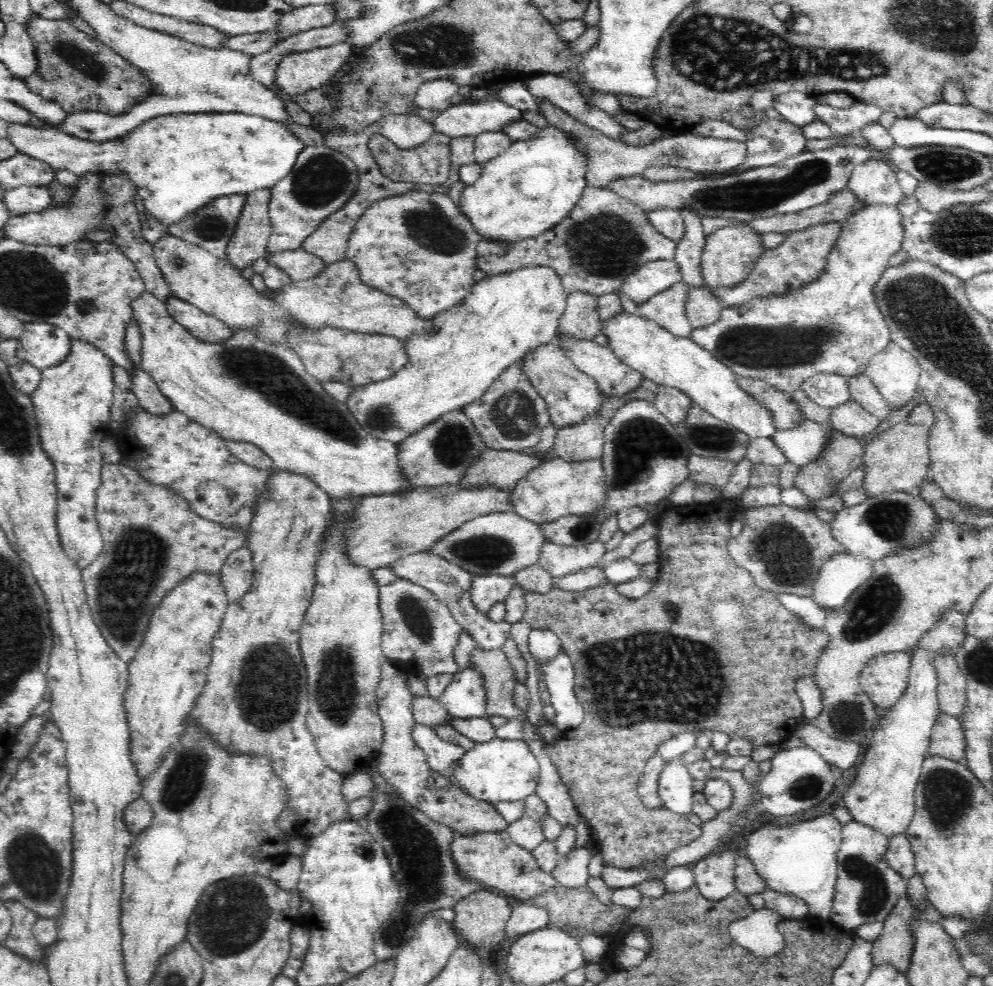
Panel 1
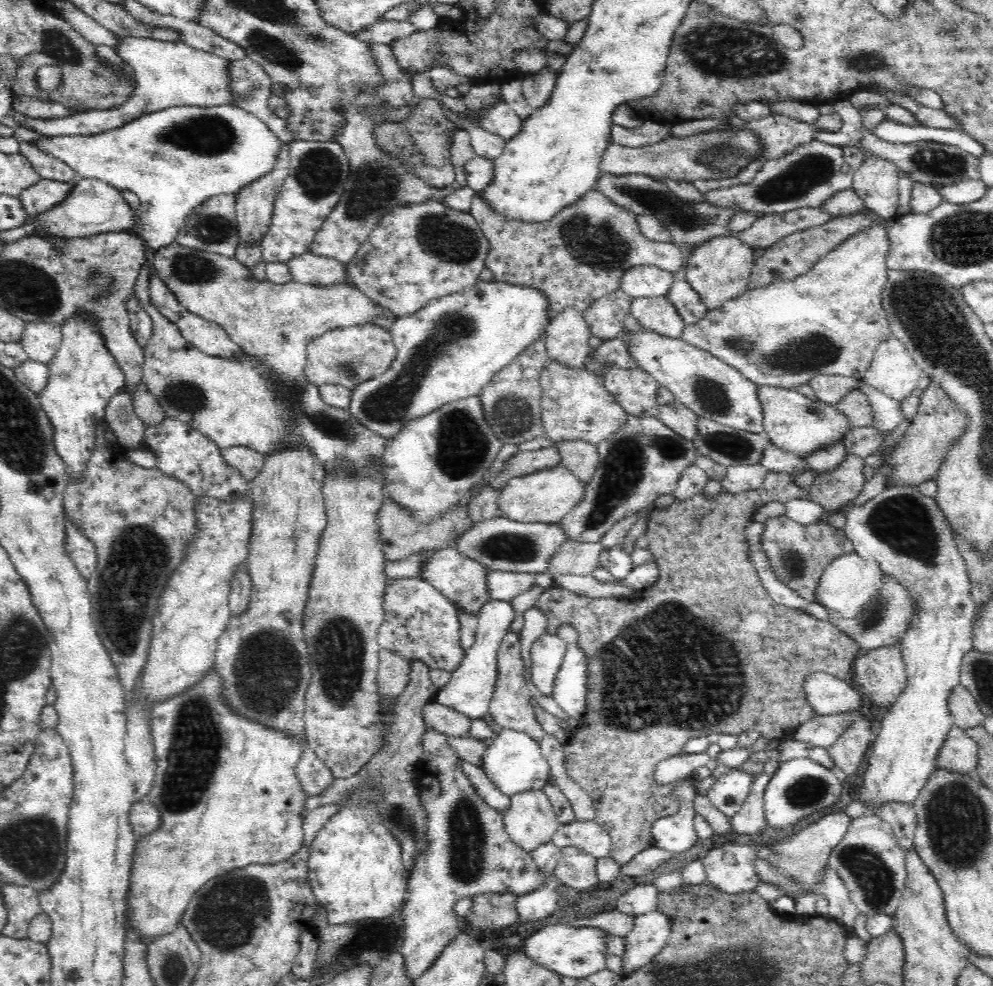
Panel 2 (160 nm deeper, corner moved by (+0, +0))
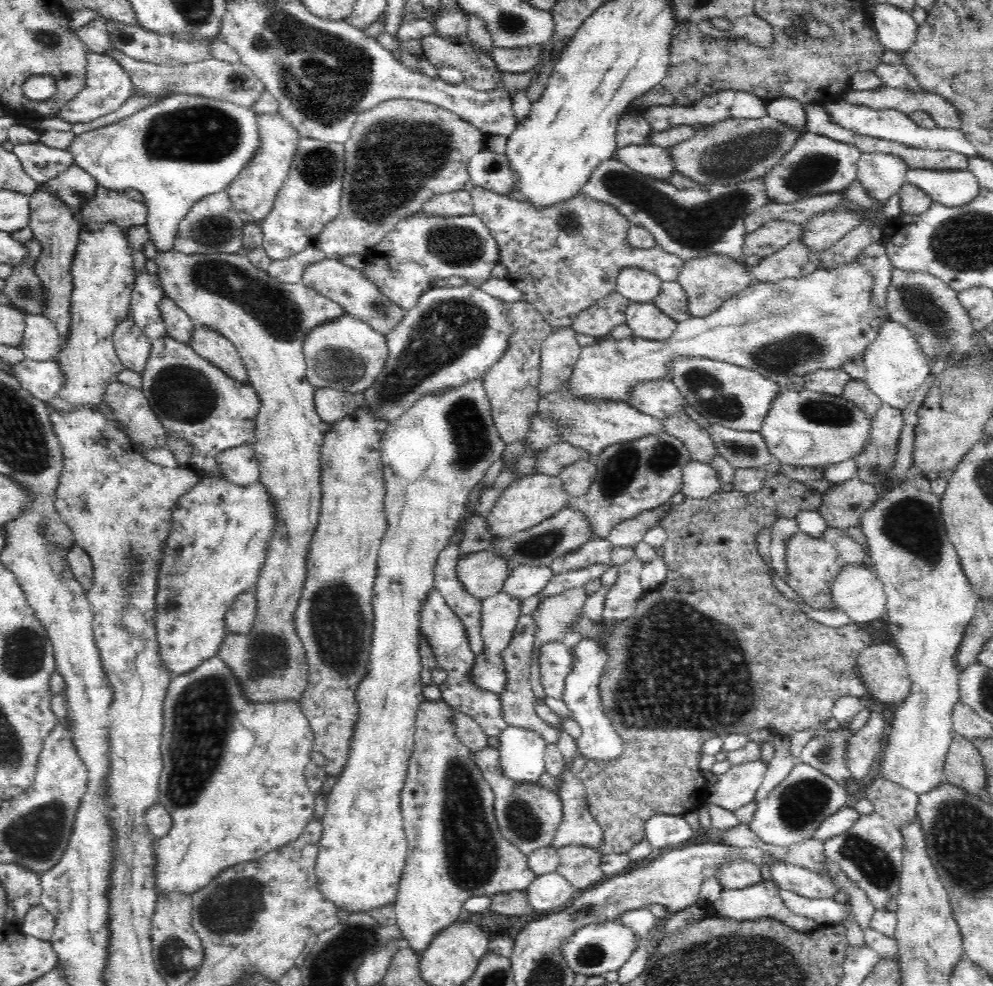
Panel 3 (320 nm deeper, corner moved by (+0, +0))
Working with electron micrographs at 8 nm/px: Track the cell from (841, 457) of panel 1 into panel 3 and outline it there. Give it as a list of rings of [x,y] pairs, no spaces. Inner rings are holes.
[[[854,473],[844,482],[834,483],[821,496],[819,513],[830,528],[859,527],[861,514],[880,497],[878,488]]]

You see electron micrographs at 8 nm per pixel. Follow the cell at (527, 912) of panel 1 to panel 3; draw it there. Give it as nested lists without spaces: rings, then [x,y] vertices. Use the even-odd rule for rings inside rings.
[[[557,872],[540,874],[526,891],[528,906],[534,913],[547,913],[548,910],[568,905],[578,894]]]

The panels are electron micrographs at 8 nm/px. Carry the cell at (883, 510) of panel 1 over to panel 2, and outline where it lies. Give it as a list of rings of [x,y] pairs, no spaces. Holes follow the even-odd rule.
[[[887,486],[883,491],[880,491],[880,494],[877,494],[872,500],[865,502],[862,506],[855,506],[845,511],[845,516],[847,516],[847,518],[846,524],[844,524],[844,535],[846,535],[848,540],[852,541],[854,552],[859,554],[864,560],[874,559],[878,561],[881,571],[889,575],[894,575],[898,581],[904,583],[904,585],[910,589],[910,593],[912,593],[912,597],[916,599],[916,603],[918,603],[916,616],[912,618],[912,624],[910,624],[910,628],[906,630],[906,636],[904,636],[898,644],[906,665],[907,683],[904,690],[900,693],[900,696],[896,699],[896,702],[892,703],[892,706],[889,707],[888,712],[882,718],[880,732],[878,732],[876,740],[874,740],[870,747],[872,754],[870,754],[868,758],[868,768],[866,768],[866,772],[863,774],[864,780],[862,780],[862,784],[864,784],[864,786],[858,790],[858,799],[860,799],[862,805],[866,807],[867,814],[876,815],[877,812],[875,811],[882,811],[883,807],[887,805],[913,805],[916,798],[920,796],[920,789],[928,782],[928,776],[936,770],[936,756],[938,756],[938,752],[940,752],[940,748],[942,748],[942,743],[944,743],[944,739],[946,739],[949,726],[953,723],[952,715],[949,713],[947,705],[947,698],[952,687],[960,683],[959,674],[964,655],[973,649],[972,625],[976,613],[976,604],[974,603],[975,599],[971,595],[970,577],[968,577],[969,575],[967,574],[967,568],[963,558],[960,556],[959,550],[956,549],[953,532],[946,520],[946,515],[944,515],[943,510],[940,509],[934,498],[922,496],[916,486]]]

